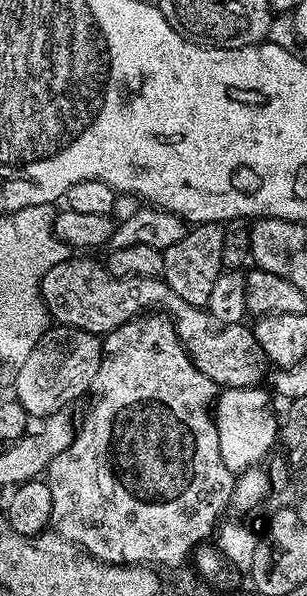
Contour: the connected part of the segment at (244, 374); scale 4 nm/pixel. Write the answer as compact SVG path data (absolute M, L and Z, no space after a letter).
M162 285L160 289L160 309L173 319L185 353L195 364L195 368L199 368L199 372L203 372L203 376L207 376L218 388L256 387L260 383L258 381L265 374L261 365L266 365L267 359L262 354L254 331L249 326L242 323L221 325L212 317L208 309L187 304L187 300L183 300L183 296L175 296L175 292L171 292L169 286Z

